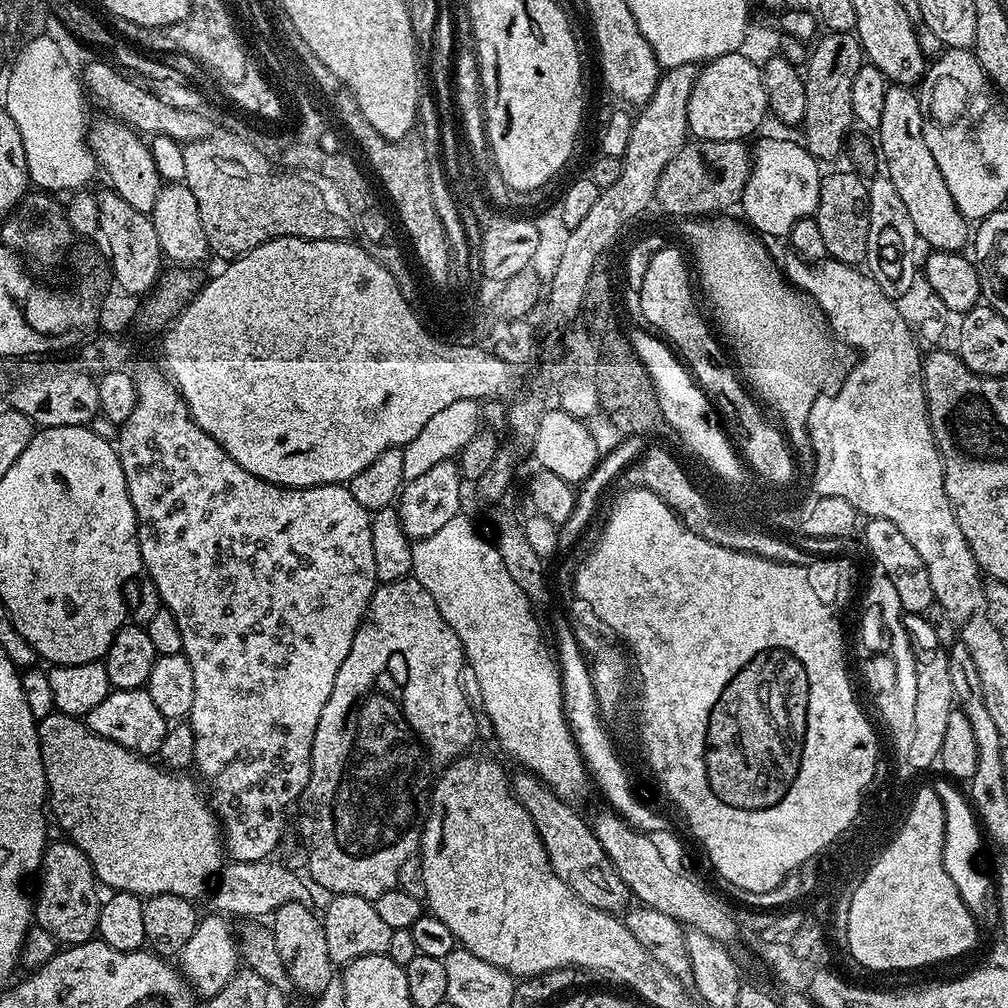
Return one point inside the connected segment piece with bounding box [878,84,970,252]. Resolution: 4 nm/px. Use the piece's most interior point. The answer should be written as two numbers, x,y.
937,220

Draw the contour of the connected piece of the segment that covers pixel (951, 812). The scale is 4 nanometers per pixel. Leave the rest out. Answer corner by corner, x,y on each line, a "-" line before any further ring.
940,778
934,784
938,798
942,798
942,810
946,814
946,838
944,839
944,865
946,874
954,882
958,894
964,905
970,910
970,914
977,922
984,922
994,904
994,884
984,872
976,869
976,855
980,852
980,836
982,840
982,828
976,819
976,813
965,793
960,792
955,783
948,778

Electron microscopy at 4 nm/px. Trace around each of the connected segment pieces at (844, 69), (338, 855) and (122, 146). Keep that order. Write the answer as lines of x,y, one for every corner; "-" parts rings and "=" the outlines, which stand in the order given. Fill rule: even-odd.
828,32
822,36
815,41
816,49
808,60
808,72
806,68
803,73
806,114
802,125
802,143
817,161
825,162
824,160
834,159
843,150
844,139
847,138
848,131
854,128
856,115
850,97
854,87
854,74
858,74
858,70
866,63
866,57
859,38
852,32
=
415,578
380,584
372,596
372,601
368,603
367,616
354,634
350,654
346,654
346,662
342,662
338,678
334,678
334,690
330,690
330,698
326,698
326,706
322,706
322,718
318,718
318,730
314,730
310,778
298,801
300,840
304,843
305,854
308,855
306,867
319,885
326,886
326,890
338,896
354,894
374,902
379,896
399,885
402,862
417,855
420,847
420,835
424,832
424,820
428,816
429,789
433,787
440,773
465,755
471,749
468,747
476,740
476,716
464,697
464,684
460,681
463,672
466,672
464,643
458,638
458,634
454,634
446,618
442,618
428,591
=
115,118
100,120
87,129
88,147
92,149
97,165
108,175
111,191
117,192
134,210
151,213
154,202
158,198
162,181
154,166
154,158
150,154
148,144
138,135
136,129
128,127

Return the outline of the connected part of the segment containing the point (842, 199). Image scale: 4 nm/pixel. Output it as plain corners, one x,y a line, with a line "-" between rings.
832,172
823,177
820,182
820,197
816,207
815,220
818,231
826,241
829,257
843,264
860,266
867,258
867,238
870,231
868,217
869,181
856,172

